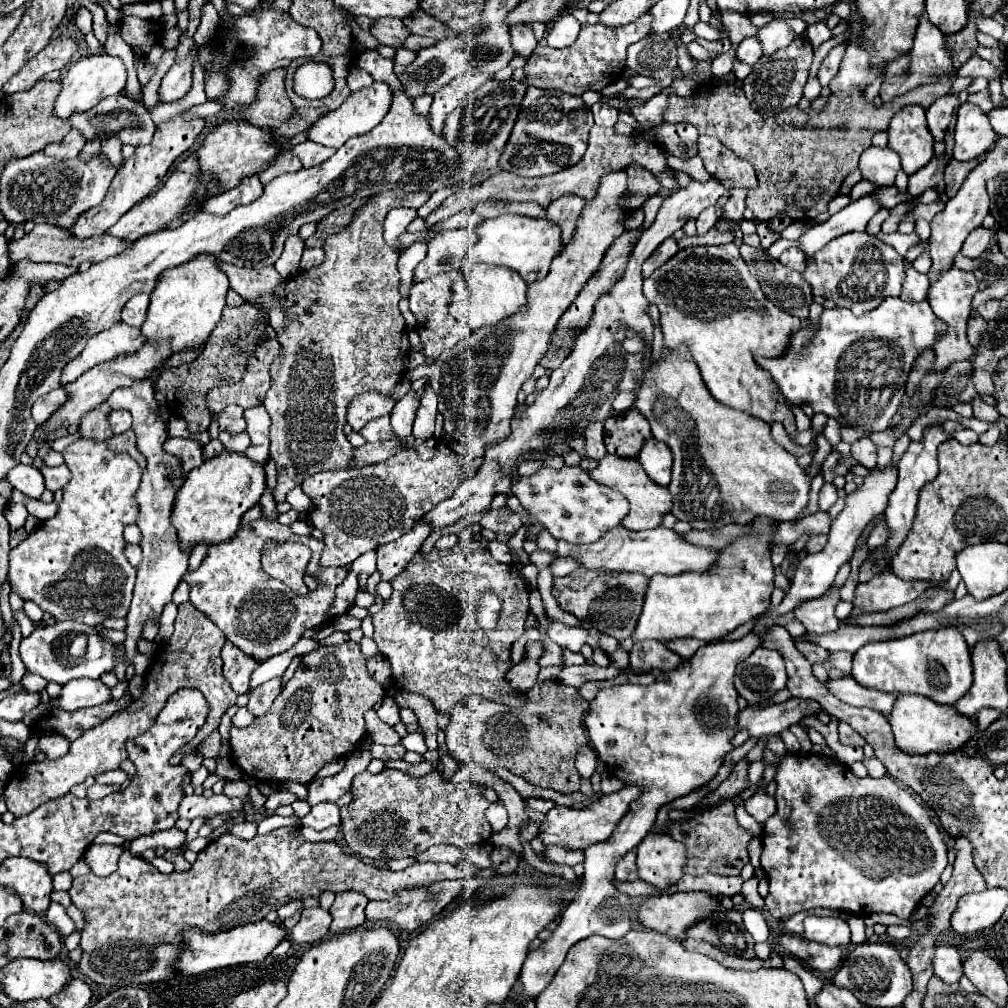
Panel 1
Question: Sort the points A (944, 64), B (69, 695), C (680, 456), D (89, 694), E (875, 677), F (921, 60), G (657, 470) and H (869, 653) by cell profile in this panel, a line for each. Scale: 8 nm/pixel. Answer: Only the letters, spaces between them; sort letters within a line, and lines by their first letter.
A F
B D
C
E H
G

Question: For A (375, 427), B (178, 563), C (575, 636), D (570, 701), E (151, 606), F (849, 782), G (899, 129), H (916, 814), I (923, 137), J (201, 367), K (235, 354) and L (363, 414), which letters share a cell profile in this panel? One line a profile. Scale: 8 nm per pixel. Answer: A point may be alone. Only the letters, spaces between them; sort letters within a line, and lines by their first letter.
A
B E
C
D
F H
G I
J K
L

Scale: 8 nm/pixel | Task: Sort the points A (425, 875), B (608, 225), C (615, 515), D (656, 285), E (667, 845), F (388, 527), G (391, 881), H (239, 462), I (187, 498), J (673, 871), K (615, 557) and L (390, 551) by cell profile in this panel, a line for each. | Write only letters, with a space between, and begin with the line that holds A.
A G
B
C
D
E J
F
H I
K
L

